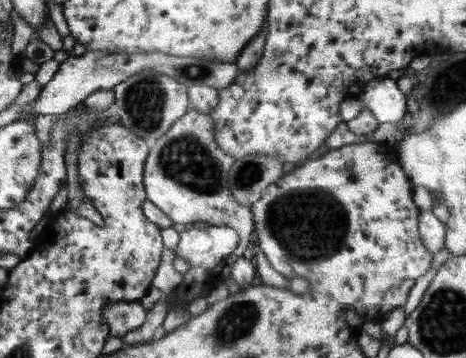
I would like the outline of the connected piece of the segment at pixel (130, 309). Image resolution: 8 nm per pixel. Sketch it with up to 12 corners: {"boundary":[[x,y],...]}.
{"boundary":[[140,301],[103,309],[109,335],[123,338],[138,329],[148,310]]}

